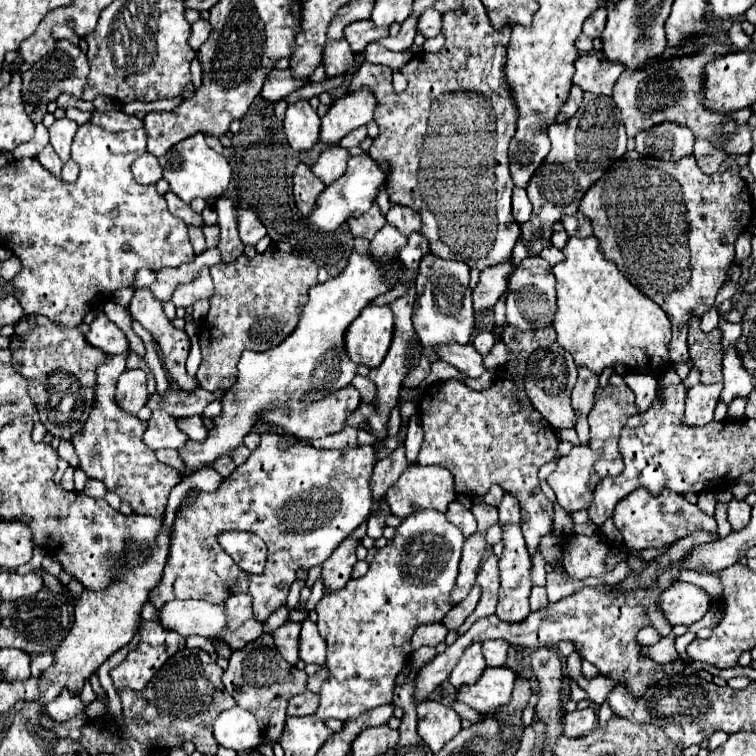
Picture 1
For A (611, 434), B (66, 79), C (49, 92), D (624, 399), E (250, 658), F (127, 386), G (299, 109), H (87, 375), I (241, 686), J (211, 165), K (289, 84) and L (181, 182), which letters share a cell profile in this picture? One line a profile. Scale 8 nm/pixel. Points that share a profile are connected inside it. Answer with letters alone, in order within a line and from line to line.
A D
B C
E I
F
G
H
J L
K

